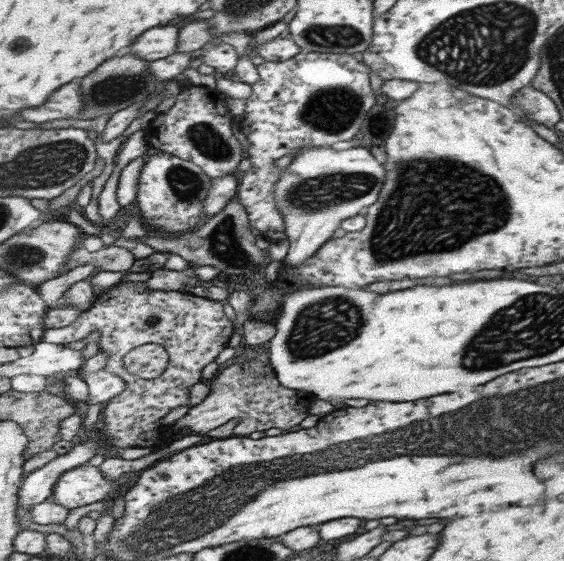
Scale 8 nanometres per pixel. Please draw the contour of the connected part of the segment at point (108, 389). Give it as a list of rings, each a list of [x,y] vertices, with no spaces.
[[[99,370],[92,374],[87,374],[83,378],[84,382],[89,386],[89,400],[85,400],[84,404],[97,404],[97,402],[105,402],[118,397],[119,394],[125,392],[127,382],[107,370]]]

